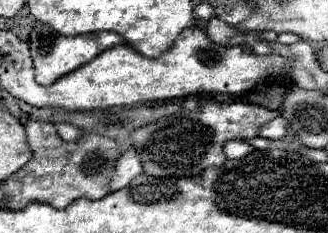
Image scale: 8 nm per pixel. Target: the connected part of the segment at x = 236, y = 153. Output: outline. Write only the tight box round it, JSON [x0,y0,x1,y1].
[223,141,257,159]

